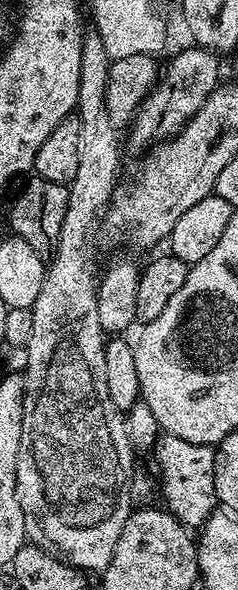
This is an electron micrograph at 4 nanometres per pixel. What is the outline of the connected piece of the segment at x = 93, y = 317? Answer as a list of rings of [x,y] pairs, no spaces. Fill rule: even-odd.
[[[96,29],[87,30],[80,49],[80,93],[76,108],[80,117],[80,162],[76,177],[72,177],[68,185],[68,213],[64,213],[64,229],[60,229],[60,237],[53,248],[54,260],[49,260],[44,285],[40,285],[40,297],[36,297],[32,308],[32,337],[28,337],[24,348],[24,425],[16,461],[16,497],[24,513],[27,540],[83,573],[101,573],[112,561],[116,541],[120,541],[124,521],[132,510],[132,495],[128,488],[132,483],[130,470],[136,459],[127,420],[123,412],[112,405],[112,393],[108,393],[104,374],[107,336],[100,325],[100,313],[96,313],[100,271],[94,268],[93,235],[98,223],[100,227],[100,220],[120,182],[118,166],[122,163],[122,151],[118,148],[120,128],[112,125],[112,117],[108,117],[106,108],[111,62],[104,41],[100,41],[100,33]]]

